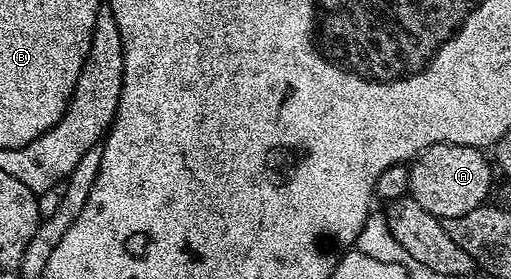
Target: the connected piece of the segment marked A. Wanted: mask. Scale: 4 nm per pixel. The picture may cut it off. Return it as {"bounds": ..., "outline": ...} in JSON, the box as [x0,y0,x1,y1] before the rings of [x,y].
{"bounds":[409,144,490,222],"outline":[[[434,144],[421,152],[409,165],[410,191],[409,195],[428,214],[437,216],[445,222],[448,218],[460,218],[460,214],[468,214],[468,210],[476,210],[487,203],[486,195],[490,192],[490,164],[486,161],[487,153],[481,148],[460,146],[459,144]]]}

